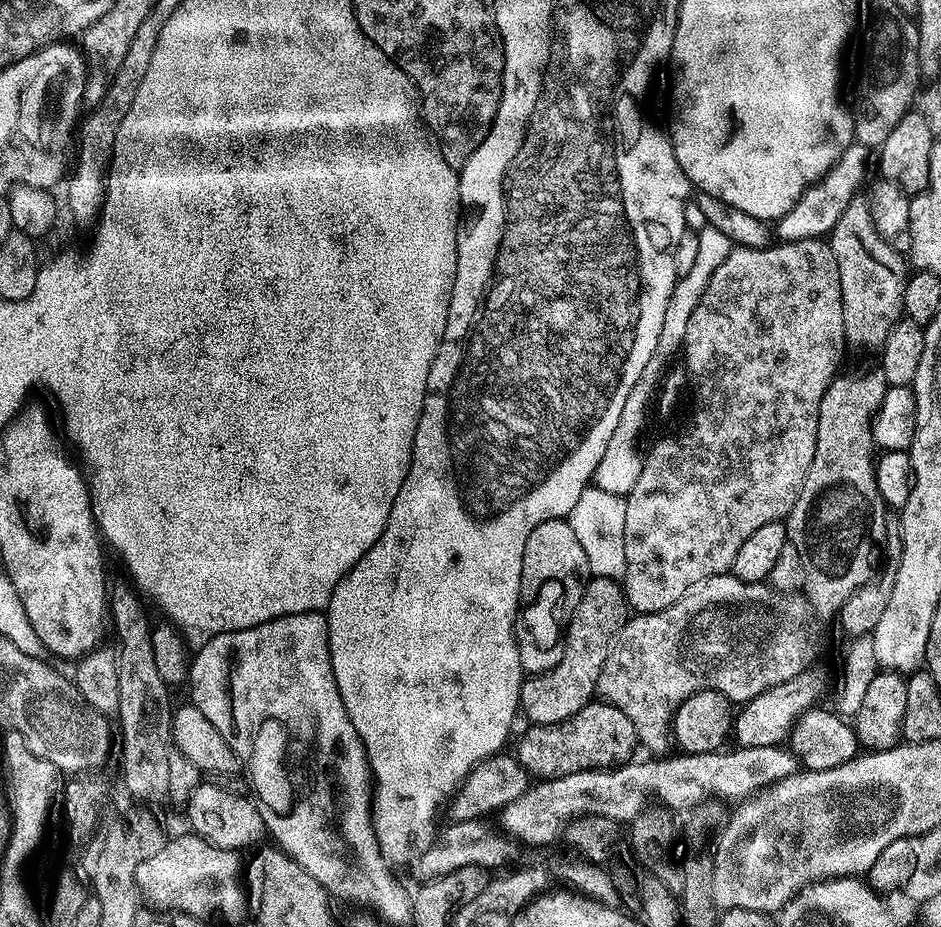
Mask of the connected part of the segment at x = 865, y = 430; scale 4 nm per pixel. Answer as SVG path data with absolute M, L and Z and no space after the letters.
M873 370L860 372L857 376L837 374L830 382L826 394L822 394L822 406L818 406L818 438L814 446L814 462L810 462L810 470L806 470L806 482L802 482L798 502L794 502L786 517L788 543L794 545L802 557L802 594L807 599L812 596L809 604L816 600L816 596L845 596L848 599L854 590L873 579L876 547L884 540L886 505L876 489L870 421L880 408L889 387L884 373Z

